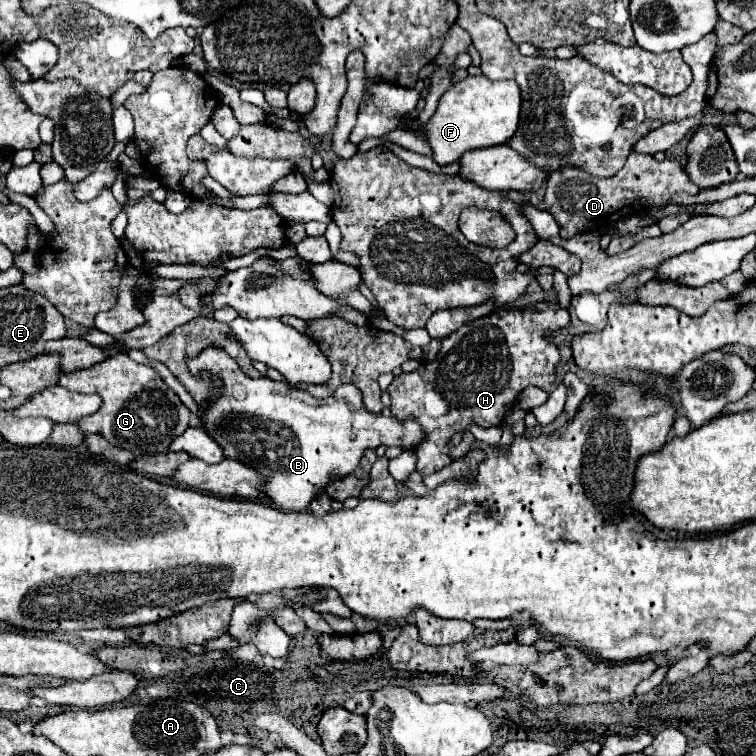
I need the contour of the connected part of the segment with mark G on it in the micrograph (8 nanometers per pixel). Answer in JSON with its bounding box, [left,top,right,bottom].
[58,353,190,455]

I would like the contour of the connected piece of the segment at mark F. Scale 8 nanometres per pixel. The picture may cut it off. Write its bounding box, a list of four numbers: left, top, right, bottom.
[424,75,520,165]

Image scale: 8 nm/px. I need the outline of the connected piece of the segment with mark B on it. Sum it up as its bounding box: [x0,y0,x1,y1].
[188,347,422,511]

